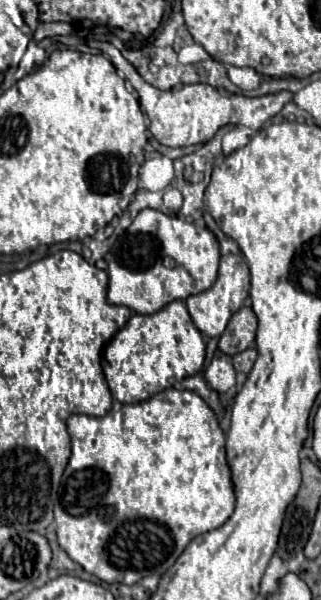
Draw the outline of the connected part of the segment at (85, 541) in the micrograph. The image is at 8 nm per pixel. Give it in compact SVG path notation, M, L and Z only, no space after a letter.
M167 388L161 394L155 394L153 398L139 402L139 404L125 404L119 412L109 412L101 418L85 416L85 414L73 414L67 420L67 432L71 436L71 458L63 474L63 494L59 498L59 504L55 506L55 524L57 524L57 540L59 546L75 560L81 564L89 574L97 576L103 582L117 582L117 584L137 584L141 578L153 574L159 568L169 568L173 562L181 556L185 546L199 534L205 534L209 530L215 530L221 526L229 514L233 514L235 506L235 494L233 494L233 480L229 474L229 464L227 464L227 454L225 454L225 434L217 422L215 412L211 406L197 396L195 392L189 390L175 390Z

